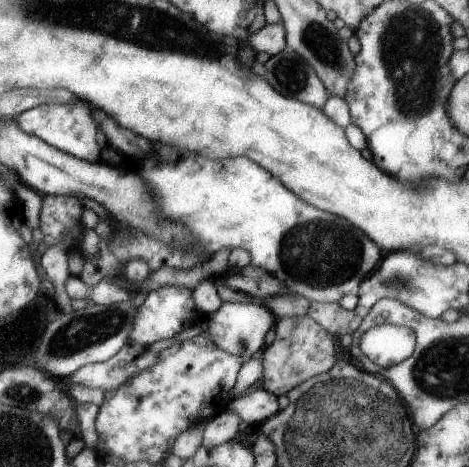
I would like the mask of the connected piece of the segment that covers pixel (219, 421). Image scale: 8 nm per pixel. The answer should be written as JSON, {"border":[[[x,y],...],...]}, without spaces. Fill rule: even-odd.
{"border":[[[226,408],[223,413],[213,416],[206,422],[204,432],[202,432],[202,445],[204,445],[205,447],[213,447],[228,442],[228,440],[234,439],[240,433],[240,423],[240,418],[238,418],[238,416],[234,414],[234,412],[228,412]]]}

